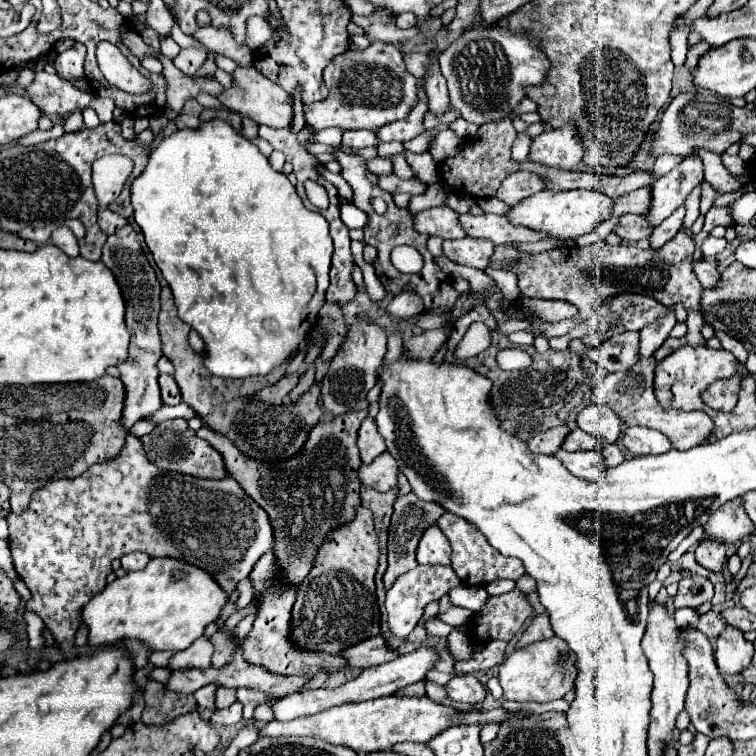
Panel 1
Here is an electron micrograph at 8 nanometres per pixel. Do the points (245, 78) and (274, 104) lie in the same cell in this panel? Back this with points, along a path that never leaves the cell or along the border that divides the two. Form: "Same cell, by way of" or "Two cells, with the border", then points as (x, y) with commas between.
Same cell, by way of (259, 88)

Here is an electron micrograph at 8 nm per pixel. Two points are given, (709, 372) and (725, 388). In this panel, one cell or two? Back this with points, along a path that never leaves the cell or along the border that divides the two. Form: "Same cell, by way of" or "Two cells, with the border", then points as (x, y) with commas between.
Two cells, with the border (701, 392), (704, 392), (705, 388), (709, 387), (709, 384), (714, 384), (717, 380), (729, 379), (731, 376), (739, 375)

